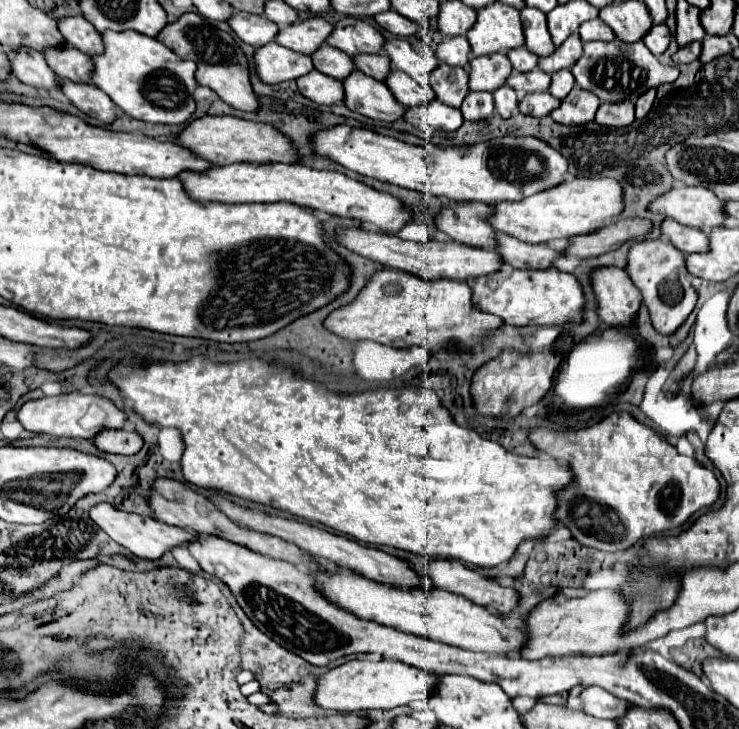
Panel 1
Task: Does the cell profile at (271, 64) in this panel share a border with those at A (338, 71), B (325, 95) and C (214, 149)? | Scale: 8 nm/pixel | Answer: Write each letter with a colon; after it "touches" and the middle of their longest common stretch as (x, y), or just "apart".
A: touches (312, 62)
B: touches (304, 74)
C: apart

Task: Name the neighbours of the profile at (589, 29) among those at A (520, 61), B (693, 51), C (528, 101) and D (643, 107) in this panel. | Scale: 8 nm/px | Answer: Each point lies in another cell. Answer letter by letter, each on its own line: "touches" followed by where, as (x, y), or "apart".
A: apart
B: apart
C: apart
D: apart

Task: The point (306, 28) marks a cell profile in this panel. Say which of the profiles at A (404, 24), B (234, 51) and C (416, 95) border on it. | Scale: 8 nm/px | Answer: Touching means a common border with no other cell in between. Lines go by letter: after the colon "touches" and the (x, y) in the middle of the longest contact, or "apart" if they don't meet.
A: apart
B: apart
C: apart

